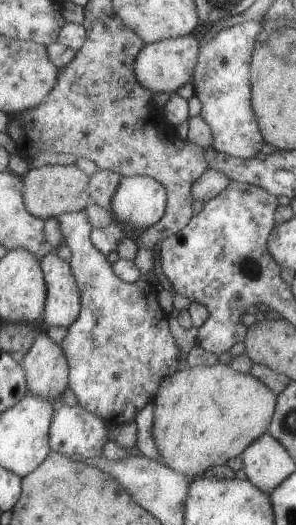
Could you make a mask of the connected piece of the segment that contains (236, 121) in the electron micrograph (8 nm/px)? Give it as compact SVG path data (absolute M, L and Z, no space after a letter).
M247 20L223 29L212 40L205 42L201 39L198 42L196 65L190 81L195 88L194 96L201 104L199 115L210 128L212 148L229 157L250 159L261 156L261 147L265 144L257 126L251 102L251 61L255 52L255 37L262 26L262 20Z

